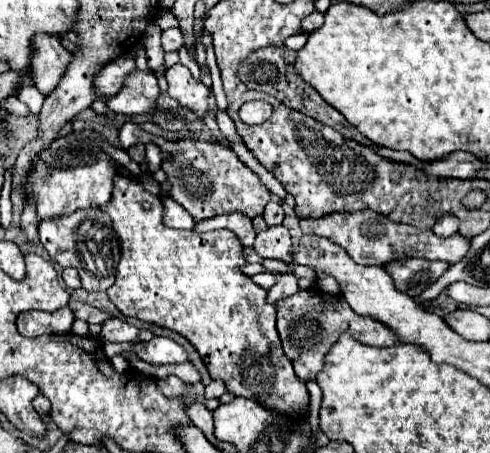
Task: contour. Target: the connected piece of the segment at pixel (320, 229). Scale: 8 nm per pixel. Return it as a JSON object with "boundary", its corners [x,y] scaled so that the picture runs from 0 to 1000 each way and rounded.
{"boundary":[[[739,461],[722,470],[673,470],[653,483],[616,483],[612,501],[616,514],[641,514],[649,523],[682,532],[735,585],[788,585],[796,572],[816,572],[816,567],[865,567],[865,572],[902,572],[914,581],[935,581],[959,554],[959,532],[963,532],[935,514],[898,528],[882,510],[853,510],[841,497],[800,492],[755,461]]]}

